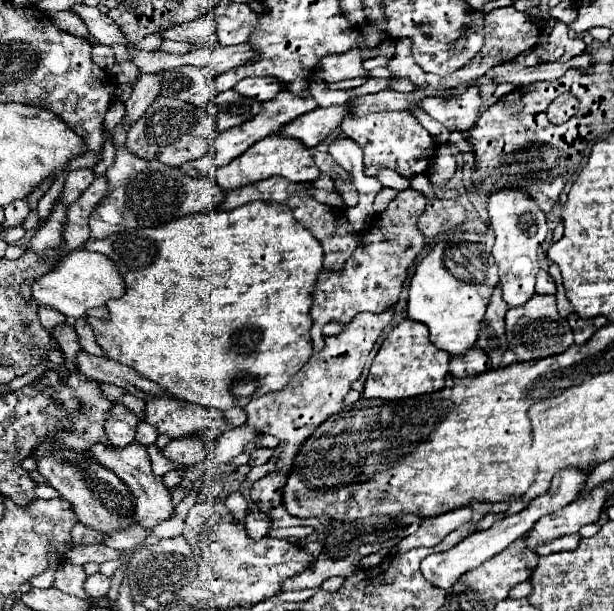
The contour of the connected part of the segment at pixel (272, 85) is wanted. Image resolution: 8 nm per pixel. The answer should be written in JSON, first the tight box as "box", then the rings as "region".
{"box":[234,78,284,102],"region":[[[244,78],[234,86],[234,90],[238,90],[238,94],[242,96],[266,102],[268,98],[274,98],[274,94],[282,92],[284,84],[278,82],[276,78]]]}

